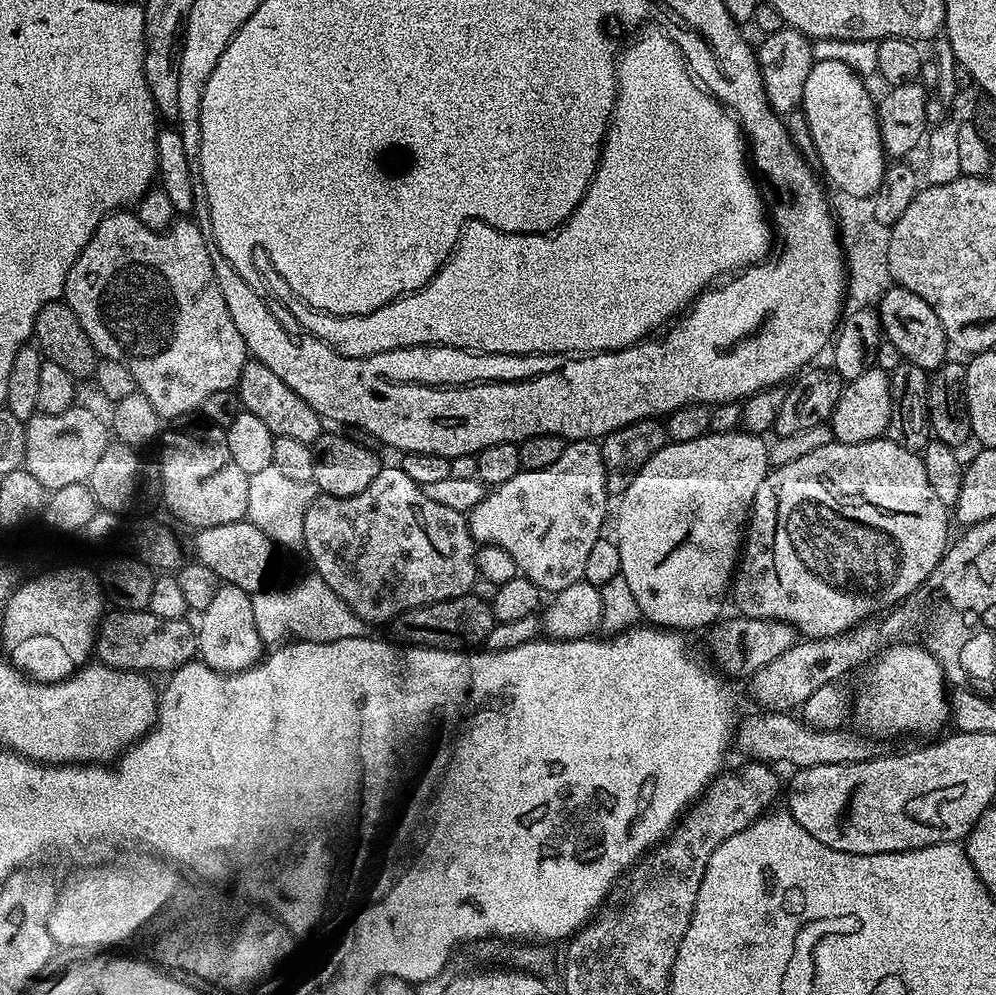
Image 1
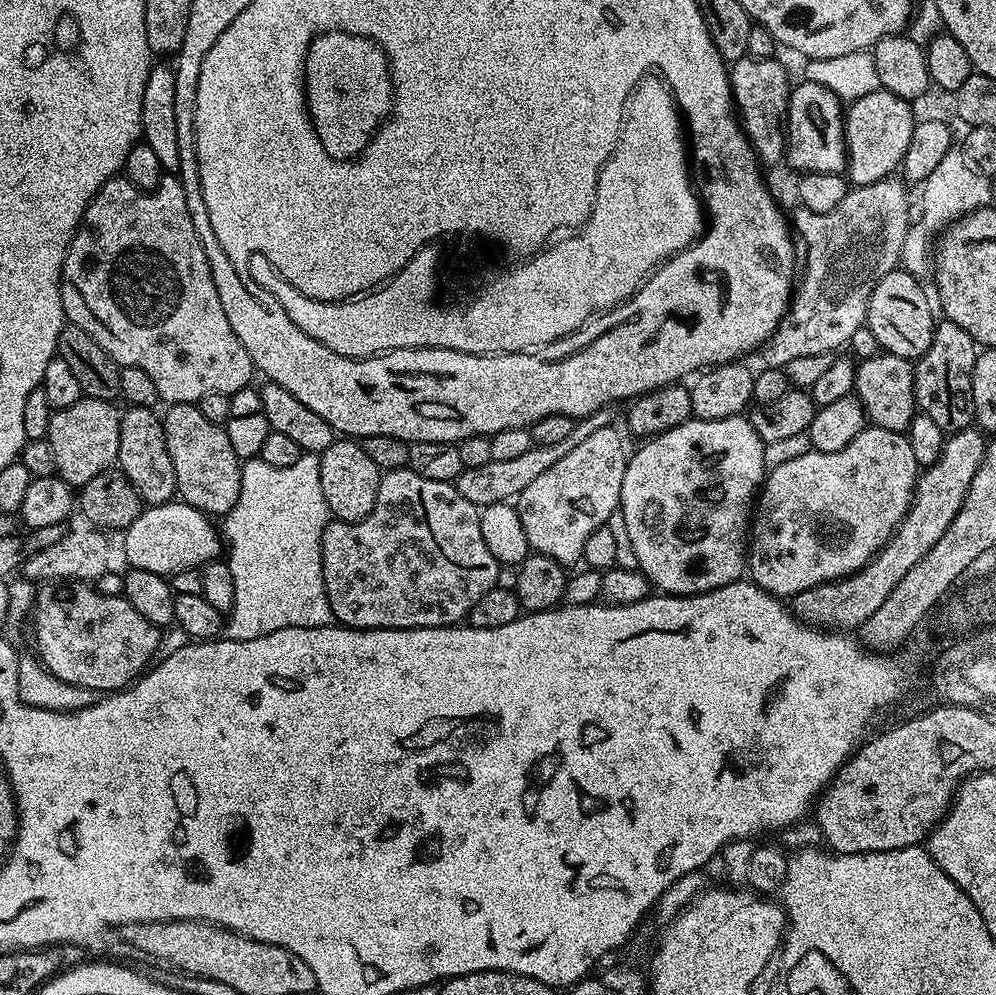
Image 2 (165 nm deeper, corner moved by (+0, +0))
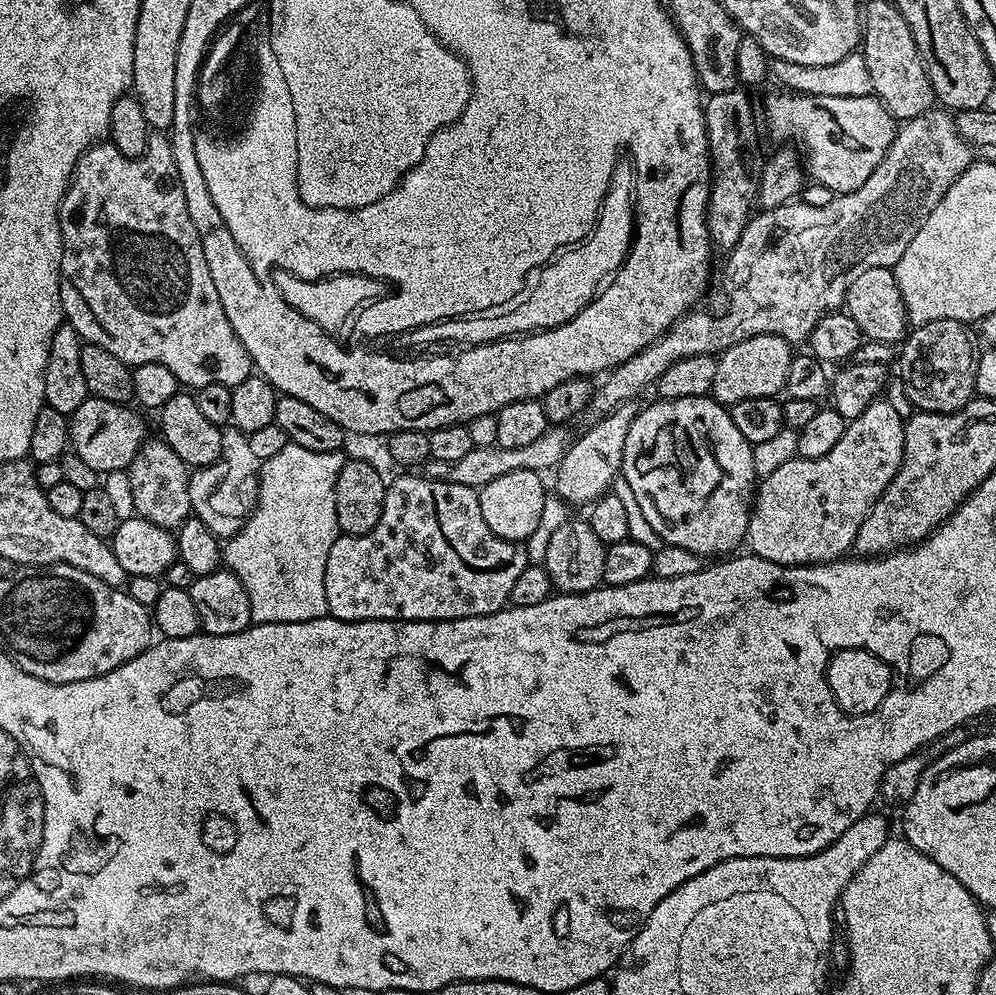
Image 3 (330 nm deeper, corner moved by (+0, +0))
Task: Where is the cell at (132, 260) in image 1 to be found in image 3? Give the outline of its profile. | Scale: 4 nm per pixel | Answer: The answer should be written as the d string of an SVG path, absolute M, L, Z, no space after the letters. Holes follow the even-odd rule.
M149 135L144 155L138 158L126 158L111 142L101 142L87 148L78 158L72 180L68 183L68 189L60 203L60 233L64 239L60 267L60 304L64 307L67 323L72 324L74 330L78 330L81 341L102 346L102 350L110 350L114 358L129 366L158 362L166 366L166 370L170 370L170 374L174 374L179 384L188 390L211 384L221 384L231 389L238 382L246 382L246 378L253 375L254 365L250 354L238 338L234 326L230 326L230 318L226 318L226 310L222 310L222 298L218 298L214 278L210 278L210 270L206 267L202 238L198 238L198 230L194 230L194 222L190 222L190 214L186 210L186 194L182 194L182 178L178 178L172 142L167 135Z

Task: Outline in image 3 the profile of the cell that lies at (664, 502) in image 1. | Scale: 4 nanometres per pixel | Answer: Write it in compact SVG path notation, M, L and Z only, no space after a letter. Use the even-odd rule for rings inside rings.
M711 395L657 399L655 403L649 408L648 405L641 407L634 422L630 422L622 478L630 482L630 490L634 490L634 498L638 498L646 522L650 522L665 544L680 546L682 550L690 550L690 554L705 558L727 557L739 549L736 548L739 544L745 543L748 534L748 517L752 514L754 489L758 484L753 445L748 444L738 426L734 426L731 411Z

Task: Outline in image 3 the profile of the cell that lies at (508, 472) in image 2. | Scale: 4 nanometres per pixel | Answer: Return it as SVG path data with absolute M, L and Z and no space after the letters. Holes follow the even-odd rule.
M933 106L925 116L919 116L913 120L905 120L897 127L896 137L886 154L886 158L882 158L882 162L878 162L874 174L870 174L870 178L866 178L866 182L862 182L862 186L858 186L858 190L833 195L832 200L826 206L806 206L803 202L789 202L777 208L766 208L757 211L752 219L749 220L748 225L740 231L740 237L736 245L727 253L728 261L725 262L724 273L720 276L720 289L716 293L713 291L707 297L706 302L693 308L691 312L685 312L682 318L675 320L658 339L650 342L650 346L646 346L638 354L634 354L634 358L630 358L626 362L619 364L616 368L611 369L599 381L601 384L597 383L593 387L590 406L586 413L587 419L590 418L589 421L592 422L601 420L602 418L606 418L606 414L610 414L618 406L622 406L622 402L630 402L631 400L643 397L644 388L651 389L655 386L658 378L662 378L662 374L666 374L666 370L670 370L670 366L674 366L674 362L678 362L682 358L719 354L725 352L730 346L734 346L746 338L754 338L758 334L780 336L792 346L797 346L800 343L804 344L824 316L828 316L845 307L848 299L848 291L850 290L850 282L854 282L854 278L860 277L865 270L874 270L875 268L895 269L896 263L902 258L902 254L906 254L906 246L910 246L910 242L914 239L914 234L918 234L922 222L926 222L930 210L934 210L934 206L938 206L938 202L942 202L942 194L946 194L946 190L950 190L950 186L962 174L962 170L966 170L968 165L972 163L974 159L974 153L972 152L974 152L973 145L967 144L958 134L953 113L945 110L943 107Z

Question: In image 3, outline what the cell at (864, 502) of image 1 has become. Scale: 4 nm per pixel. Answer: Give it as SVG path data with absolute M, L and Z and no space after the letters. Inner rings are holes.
M887 398L875 400L873 404L866 406L866 410L862 410L862 414L858 414L858 418L845 423L842 438L838 438L838 442L835 444L834 450L830 450L830 454L822 454L822 458L814 458L813 460L803 458L791 460L786 462L786 466L778 466L778 470L774 470L774 474L763 477L755 489L752 514L748 517L746 544L747 547L752 547L749 548L751 555L758 558L766 558L766 562L778 562L786 566L794 566L795 564L829 564L832 560L841 559L847 553L844 551L849 551L852 548L854 538L858 534L858 526L862 526L866 514L870 514L870 510L874 506L876 499L882 494L882 490L886 490L886 486L890 486L894 474L898 474L898 466L904 457L904 422L905 417L903 415L900 416L899 410Z

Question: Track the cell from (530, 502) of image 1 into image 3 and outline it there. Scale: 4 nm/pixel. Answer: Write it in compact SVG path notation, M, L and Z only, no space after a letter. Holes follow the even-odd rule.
M639 399L622 402L606 418L595 421L580 437L573 439L568 453L554 470L556 492L568 504L591 505L599 496L605 495L615 485L624 466L626 434L630 434L630 422L640 413L642 407Z

